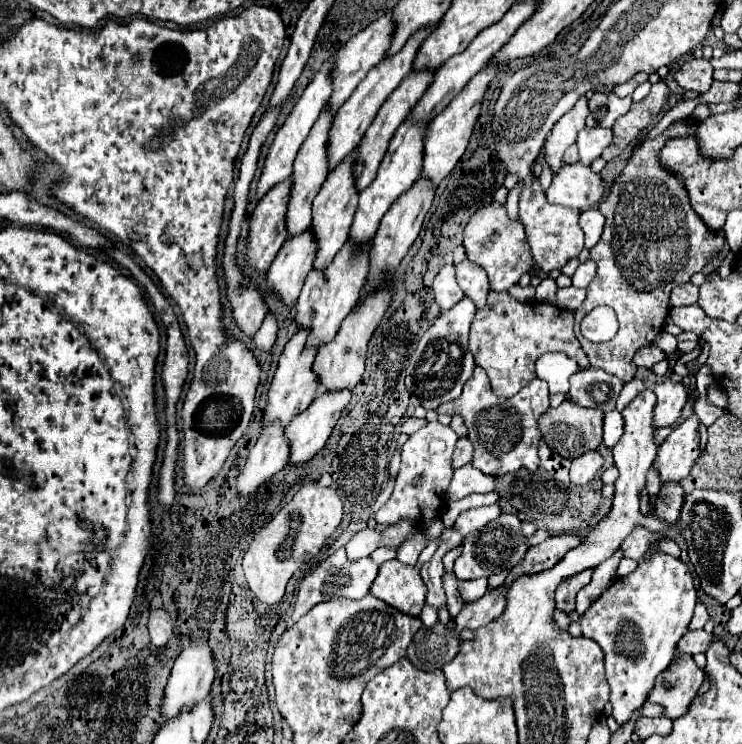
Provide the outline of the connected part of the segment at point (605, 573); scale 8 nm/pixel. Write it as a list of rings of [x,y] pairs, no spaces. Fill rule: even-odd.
[[[620,549],[614,551],[614,555],[606,561],[602,561],[598,567],[594,567],[594,575],[592,575],[592,581],[578,593],[576,597],[576,611],[582,615],[584,609],[588,609],[588,605],[604,591],[608,589],[608,585],[612,585],[612,581],[616,579],[616,569],[618,569],[618,563],[624,555],[620,553]]]

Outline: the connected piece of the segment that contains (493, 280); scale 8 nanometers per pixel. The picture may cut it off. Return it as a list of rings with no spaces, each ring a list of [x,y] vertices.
[[[496,201],[480,207],[466,223],[464,249],[466,249],[468,261],[474,261],[488,273],[490,289],[494,291],[506,291],[512,285],[516,285],[524,273],[534,273],[538,269],[528,249],[522,221],[512,221],[506,213],[506,207]]]

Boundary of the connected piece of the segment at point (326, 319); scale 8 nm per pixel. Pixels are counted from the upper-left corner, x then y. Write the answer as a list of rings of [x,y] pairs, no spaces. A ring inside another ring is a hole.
[[[346,241],[344,249],[340,249],[340,253],[336,253],[336,257],[332,259],[332,265],[328,265],[328,269],[312,269],[308,273],[302,293],[298,297],[298,317],[296,317],[300,327],[310,327],[308,345],[324,345],[324,343],[332,341],[342,319],[352,311],[352,307],[360,299],[360,289],[362,289],[362,285],[368,277],[368,269],[370,269],[370,265],[368,265],[370,249],[372,249],[372,245],[368,245],[368,249],[364,249],[364,253],[360,253],[360,257],[356,257],[356,261],[352,261],[352,251],[348,249],[348,241]]]

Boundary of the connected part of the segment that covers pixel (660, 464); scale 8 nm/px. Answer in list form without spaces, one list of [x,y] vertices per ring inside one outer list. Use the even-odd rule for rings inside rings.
[[[688,417],[680,427],[676,427],[666,441],[658,447],[658,457],[654,467],[660,471],[662,483],[684,479],[700,455],[698,439],[698,417]]]

